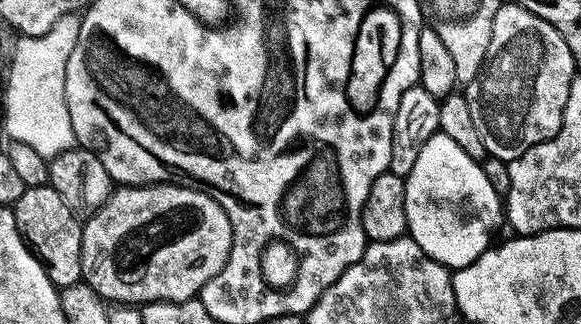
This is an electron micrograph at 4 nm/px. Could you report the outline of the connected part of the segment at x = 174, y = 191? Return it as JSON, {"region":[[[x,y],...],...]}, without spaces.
{"region":[[[147,184],[145,186],[118,186],[111,191],[110,196],[97,212],[93,213],[82,225],[82,280],[96,294],[100,294],[102,299],[113,302],[115,305],[128,304],[131,306],[141,306],[151,304],[157,300],[192,300],[201,293],[203,286],[228,262],[230,252],[234,248],[234,235],[228,214],[224,214],[220,204],[217,204],[208,194],[197,192],[191,188],[182,188],[179,184]]]}

